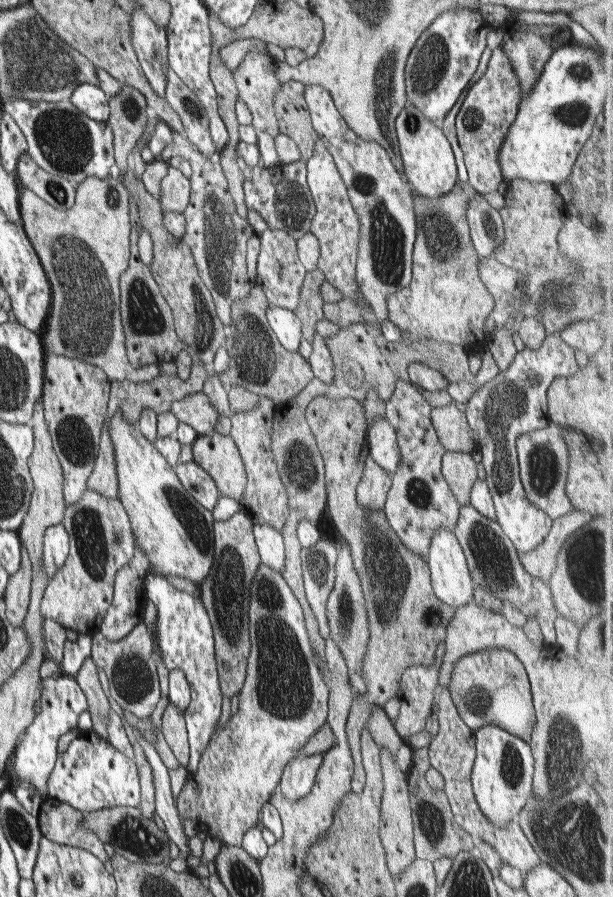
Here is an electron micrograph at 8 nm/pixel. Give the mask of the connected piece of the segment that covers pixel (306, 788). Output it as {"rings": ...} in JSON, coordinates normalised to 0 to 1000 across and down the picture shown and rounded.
{"rings":[[[525,839],[502,844],[483,843],[471,847],[455,872],[467,892],[489,892],[509,881],[527,847]]]}

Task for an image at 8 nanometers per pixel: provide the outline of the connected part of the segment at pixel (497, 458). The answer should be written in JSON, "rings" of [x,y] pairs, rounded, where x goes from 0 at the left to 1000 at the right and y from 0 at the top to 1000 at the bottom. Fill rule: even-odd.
{"rings":[[[894,373],[881,389],[856,388],[843,392],[835,407],[825,414],[814,414],[814,418],[796,428],[783,430],[762,449],[759,462],[788,506],[791,536],[804,555],[809,581],[843,614],[868,615],[892,600],[902,580],[858,553],[847,533],[842,489],[852,483],[896,474],[894,433],[905,424],[943,416],[948,407],[949,399],[940,390],[917,380],[914,375]]]}

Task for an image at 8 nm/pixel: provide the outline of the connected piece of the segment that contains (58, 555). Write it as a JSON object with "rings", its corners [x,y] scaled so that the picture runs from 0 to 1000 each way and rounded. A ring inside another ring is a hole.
{"rings":[[[101,583],[80,586],[70,600],[70,630],[82,645],[106,628],[113,613],[113,595],[108,588]]]}

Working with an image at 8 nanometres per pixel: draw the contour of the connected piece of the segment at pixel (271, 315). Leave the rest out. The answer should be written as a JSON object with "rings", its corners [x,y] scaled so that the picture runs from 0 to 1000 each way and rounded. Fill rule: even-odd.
{"rings":[[[440,341],[434,352],[442,369],[460,384],[460,387],[473,392],[486,391],[494,373],[491,372],[491,358],[481,351],[481,347]]]}

